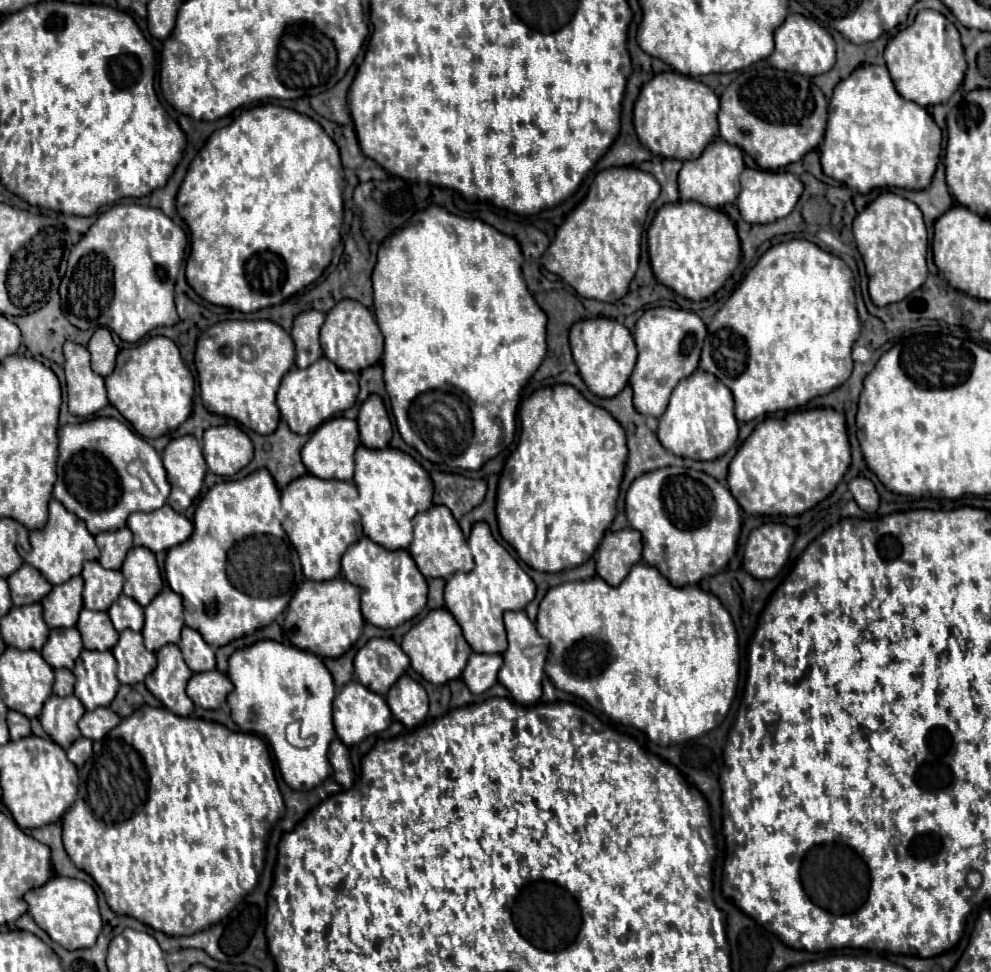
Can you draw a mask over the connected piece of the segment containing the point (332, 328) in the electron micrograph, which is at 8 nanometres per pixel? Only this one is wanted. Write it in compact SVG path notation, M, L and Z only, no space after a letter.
M343 299L325 317L325 323L321 327L321 347L325 351L325 357L331 359L339 369L359 373L361 369L379 363L383 355L383 335L375 323L373 313L367 307L363 307L359 301Z

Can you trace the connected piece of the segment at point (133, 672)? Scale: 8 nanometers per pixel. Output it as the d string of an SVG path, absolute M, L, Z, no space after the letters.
M131 629L119 633L119 641L111 651L119 663L117 679L127 685L143 681L157 665L155 653L147 651L143 645L143 635Z

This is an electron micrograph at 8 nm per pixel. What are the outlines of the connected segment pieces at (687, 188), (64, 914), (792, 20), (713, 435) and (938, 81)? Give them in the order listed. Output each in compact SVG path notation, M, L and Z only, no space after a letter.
M715 139L705 147L701 157L685 161L679 171L679 195L683 201L699 201L707 207L721 209L727 203L733 203L739 195L739 175L745 169L743 151L737 145L731 145L723 139Z
M51 877L45 885L27 891L25 901L35 923L43 931L47 931L47 935L61 947L73 951L95 945L97 935L101 933L101 915L97 905L97 893L89 883L71 877Z
M789 13L787 19L775 31L775 49L769 55L769 63L775 69L815 77L815 75L821 75L833 67L833 63L835 63L835 41L813 19L807 19L799 13Z
M697 369L691 377L679 381L657 427L657 437L667 451L699 461L711 461L725 455L737 441L737 433L739 425L731 391L717 377L711 377L711 373L703 373L703 369Z
M933 9L919 11L909 27L895 33L887 43L883 57L897 93L909 101L919 103L921 107L945 103L961 85L967 69L959 31L953 27L953 23L947 21L947 17L943 31L943 13Z

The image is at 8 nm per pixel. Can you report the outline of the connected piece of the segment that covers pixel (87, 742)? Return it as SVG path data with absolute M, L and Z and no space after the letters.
M79 737L79 741L75 741L75 745L71 745L67 749L67 757L77 767L81 767L89 759L89 755L91 755L91 739L87 739L87 737Z

